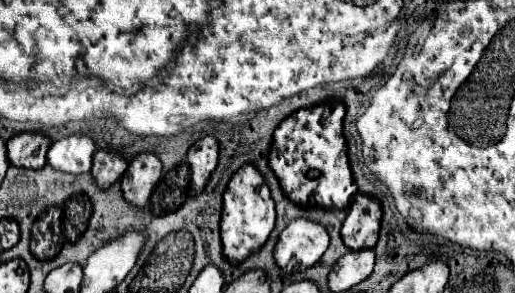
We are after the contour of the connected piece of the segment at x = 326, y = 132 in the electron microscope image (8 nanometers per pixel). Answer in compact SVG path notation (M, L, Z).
M330 101L324 105L316 105L316 107L292 113L274 131L274 141L272 141L272 147L268 153L268 163L270 163L270 169L274 171L274 175L278 177L284 195L292 203L296 203L296 205L300 203L300 207L304 207L306 203L314 201L316 207L322 207L328 211L340 211L340 209L348 209L354 195L358 193L350 165L348 165L346 139L342 135L342 119L344 119L344 105Z

